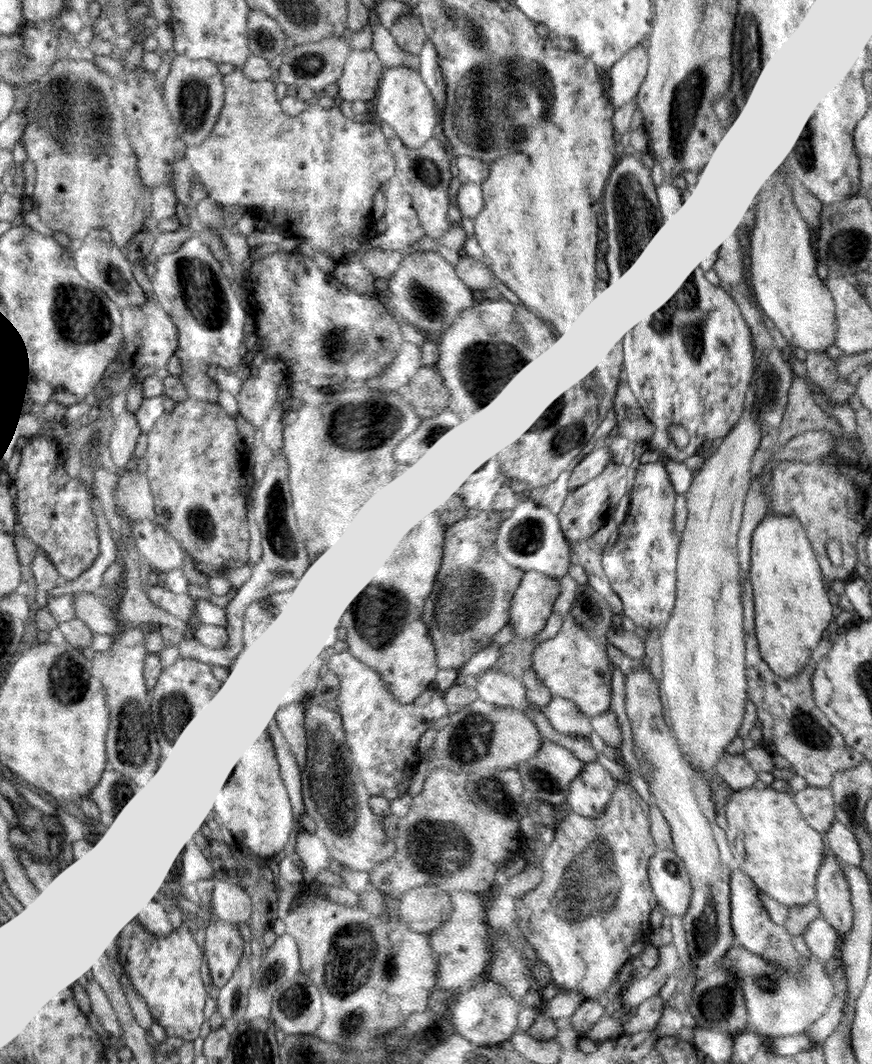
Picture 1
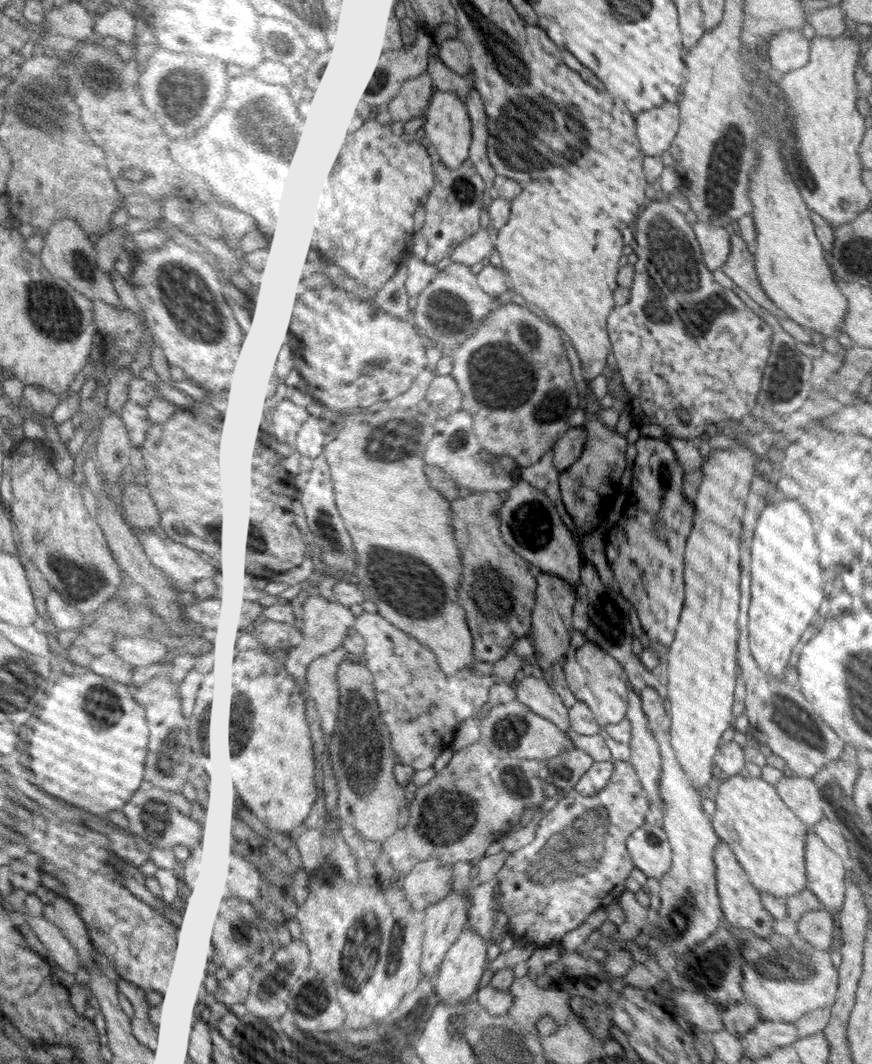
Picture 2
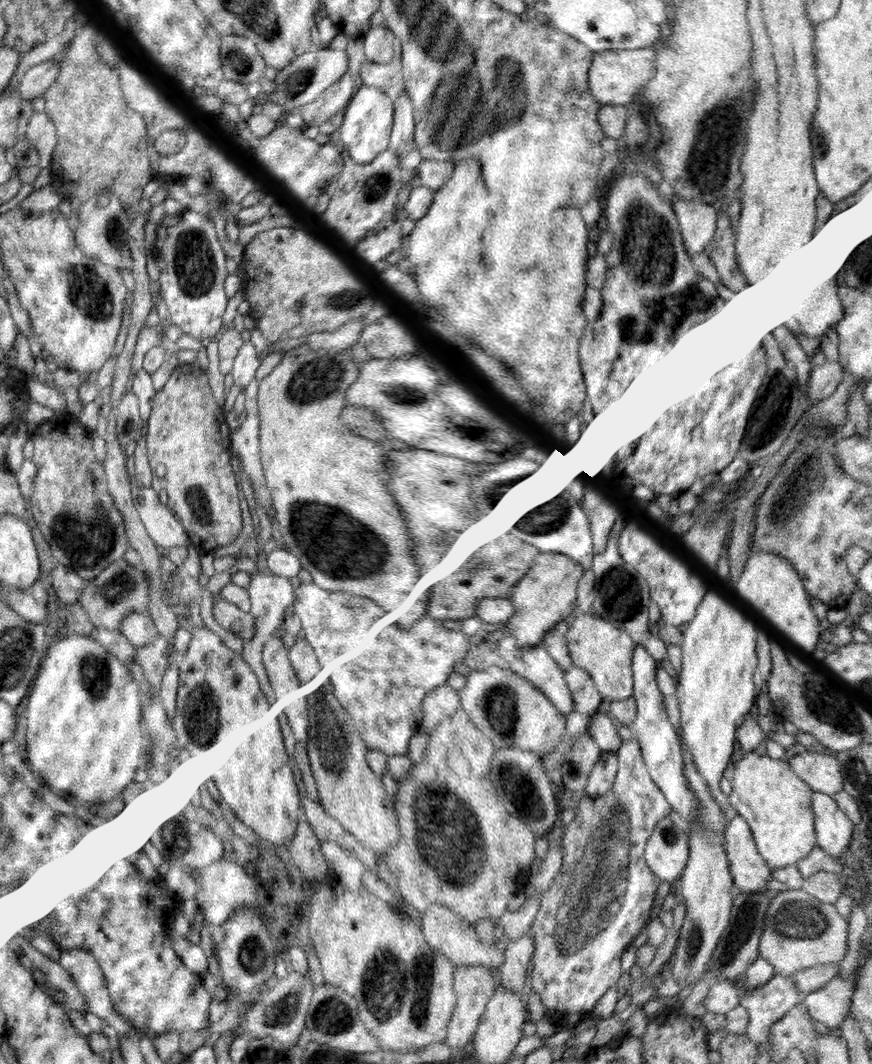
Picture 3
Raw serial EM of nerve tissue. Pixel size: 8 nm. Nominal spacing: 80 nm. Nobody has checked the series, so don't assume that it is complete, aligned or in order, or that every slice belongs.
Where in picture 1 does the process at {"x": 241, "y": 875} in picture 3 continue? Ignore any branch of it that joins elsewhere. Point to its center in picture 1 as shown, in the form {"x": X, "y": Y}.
{"x": 230, "y": 903}

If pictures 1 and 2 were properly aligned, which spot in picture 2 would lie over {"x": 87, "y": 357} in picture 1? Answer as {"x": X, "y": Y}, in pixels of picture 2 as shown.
{"x": 61, "y": 357}

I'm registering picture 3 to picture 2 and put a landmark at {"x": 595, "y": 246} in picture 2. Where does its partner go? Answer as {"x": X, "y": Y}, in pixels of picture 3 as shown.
{"x": 551, "y": 239}

